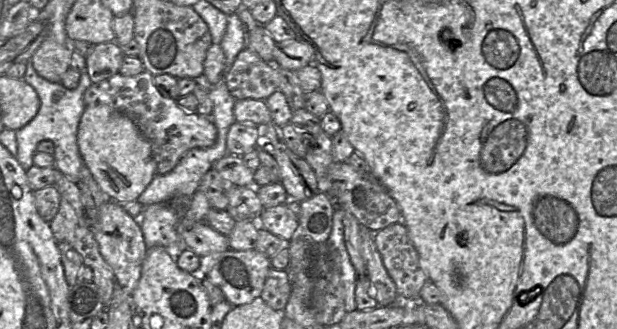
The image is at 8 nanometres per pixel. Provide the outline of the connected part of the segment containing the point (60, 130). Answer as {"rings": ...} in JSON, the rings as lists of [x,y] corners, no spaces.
{"rings":[[[27,62],[27,69],[23,80],[36,90],[40,98],[40,109],[27,125],[16,131],[18,143],[16,158],[18,162],[27,171],[34,165],[33,159],[37,152],[38,143],[43,140],[50,140],[55,145],[53,154],[55,168],[72,182],[78,183],[84,161],[78,147],[77,132],[80,119],[86,108],[84,93],[92,84],[88,71],[81,72],[77,88],[67,89],[62,83],[54,83],[42,78],[38,75],[33,65]]]}

